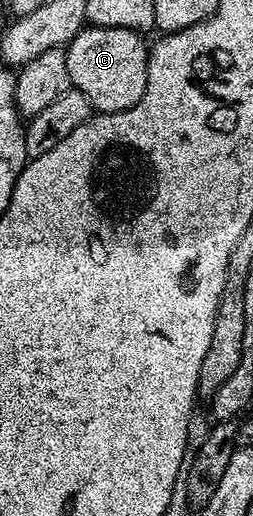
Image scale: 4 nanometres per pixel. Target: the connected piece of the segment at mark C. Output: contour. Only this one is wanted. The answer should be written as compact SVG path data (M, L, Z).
M86 25L64 47L69 85L87 96L96 113L123 112L143 100L147 88L149 46L141 38L144 37L136 30Z

